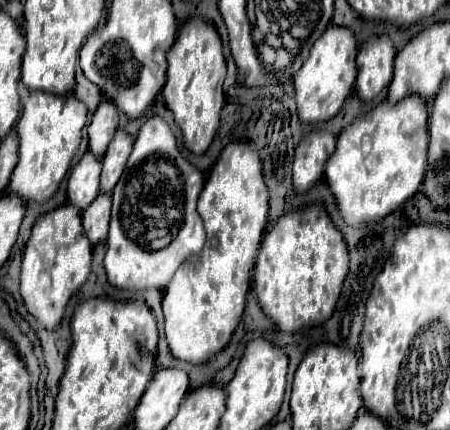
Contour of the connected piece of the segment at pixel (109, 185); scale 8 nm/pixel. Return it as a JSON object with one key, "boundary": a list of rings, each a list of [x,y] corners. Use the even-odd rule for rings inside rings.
{"boundary":[[[118,129],[112,143],[108,145],[106,155],[102,157],[102,191],[112,191],[118,183],[126,167],[126,159],[132,151],[132,145],[134,137],[128,135],[124,129]]]}

